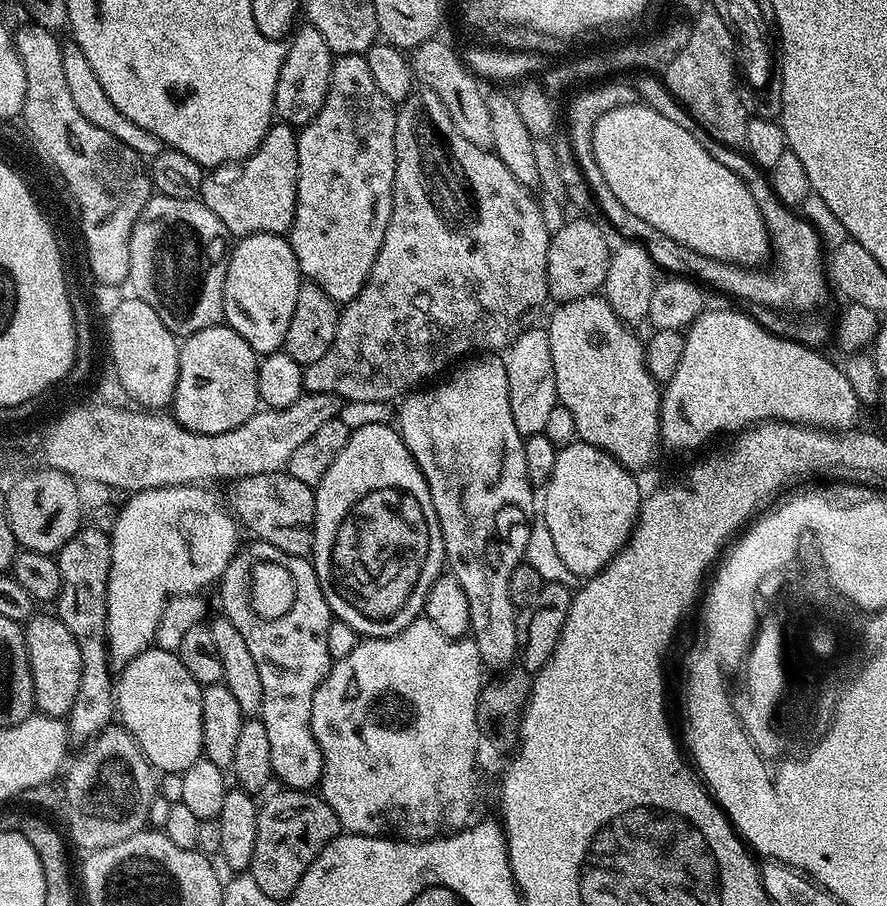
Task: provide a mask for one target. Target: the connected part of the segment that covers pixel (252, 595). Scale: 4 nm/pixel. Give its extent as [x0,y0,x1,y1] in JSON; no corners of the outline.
[218,542,334,792]

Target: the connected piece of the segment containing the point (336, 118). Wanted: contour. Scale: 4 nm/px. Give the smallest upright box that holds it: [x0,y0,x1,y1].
[290,54,396,306]

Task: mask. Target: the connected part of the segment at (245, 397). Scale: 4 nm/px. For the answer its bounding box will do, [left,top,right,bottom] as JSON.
[170,322,261,434]

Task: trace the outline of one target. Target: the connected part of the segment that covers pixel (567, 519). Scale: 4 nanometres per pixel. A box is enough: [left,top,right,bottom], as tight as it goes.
[542,442,642,578]

